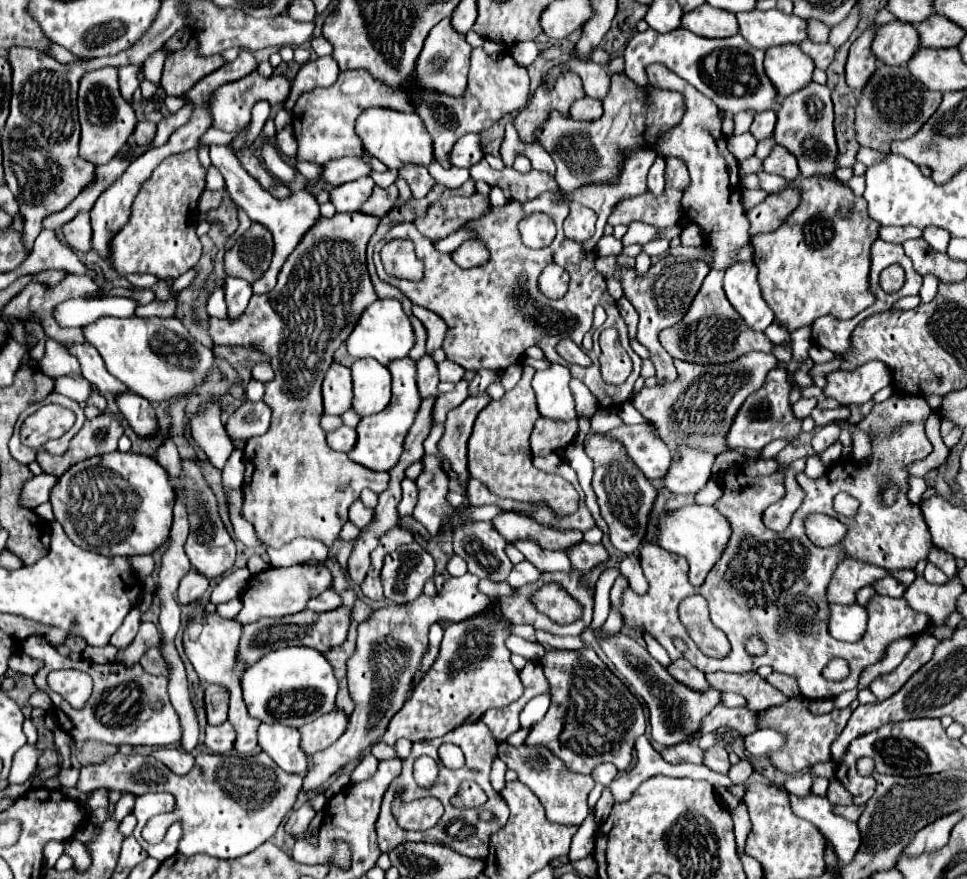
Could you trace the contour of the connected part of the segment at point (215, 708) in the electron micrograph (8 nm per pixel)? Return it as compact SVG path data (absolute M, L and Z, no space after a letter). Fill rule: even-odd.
M220 685L206 687L206 715L210 725L220 725L228 717L228 691Z

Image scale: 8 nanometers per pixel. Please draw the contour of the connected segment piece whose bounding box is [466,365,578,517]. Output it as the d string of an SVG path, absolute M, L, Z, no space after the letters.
M523 365L523 374L516 387L506 391L500 401L492 401L480 411L468 439L468 473L472 479L482 481L498 497L534 505L544 503L554 511L556 517L566 517L578 509L578 493L566 479L538 471L532 465L530 436L536 419L540 417L531 385L535 372L533 367Z

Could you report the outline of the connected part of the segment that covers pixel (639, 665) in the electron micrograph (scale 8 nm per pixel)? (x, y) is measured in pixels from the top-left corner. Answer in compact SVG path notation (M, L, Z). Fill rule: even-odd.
M616 633L610 637L602 637L600 641L602 651L606 657L614 663L618 675L640 695L648 709L650 709L650 725L652 725L652 737L660 745L676 745L690 741L702 725L702 719L722 703L722 691L710 687L708 691L694 691L686 687L684 683L676 681L664 665L660 665L646 649L644 643L636 643L630 633Z

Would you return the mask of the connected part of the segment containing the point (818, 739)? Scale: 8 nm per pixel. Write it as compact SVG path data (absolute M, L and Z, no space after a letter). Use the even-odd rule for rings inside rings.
M792 697L790 701L778 705L778 707L772 707L772 709L766 709L760 713L758 717L758 725L764 729L764 727L772 727L780 733L786 733L788 735L788 743L782 751L776 751L776 753L770 753L770 761L774 767L778 767L780 771L784 771L786 775L790 773L796 773L796 771L802 771L806 767L812 767L816 763L822 763L822 761L830 761L832 755L830 755L830 745L838 739L838 735L844 731L846 723L850 719L850 709L840 709L840 711L832 711L828 715L812 715L808 711L808 701L802 699L802 697Z

